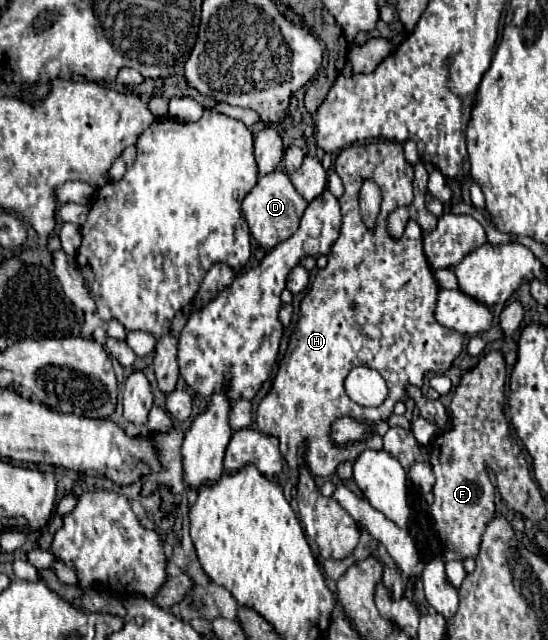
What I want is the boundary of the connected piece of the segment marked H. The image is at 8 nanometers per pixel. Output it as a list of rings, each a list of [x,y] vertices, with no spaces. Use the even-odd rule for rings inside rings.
[[[372,142],[372,144],[352,144],[344,148],[336,162],[334,162],[336,174],[344,182],[344,196],[340,198],[342,208],[342,228],[338,240],[332,244],[328,252],[328,266],[324,270],[318,270],[310,292],[304,296],[300,304],[300,316],[298,322],[290,334],[288,348],[280,360],[276,378],[272,382],[272,390],[262,398],[258,410],[256,410],[256,426],[260,432],[268,436],[276,436],[280,440],[280,454],[288,462],[290,468],[298,468],[300,464],[306,464],[308,470],[314,476],[330,476],[336,472],[336,468],[342,462],[354,462],[364,450],[381,450],[383,448],[382,437],[370,438],[368,442],[336,448],[330,442],[330,424],[340,416],[352,416],[358,420],[370,420],[380,422],[386,420],[396,402],[406,402],[408,392],[406,386],[418,386],[424,384],[424,374],[432,368],[442,368],[446,372],[452,364],[452,360],[462,352],[464,336],[460,332],[454,332],[450,328],[440,326],[434,320],[434,300],[438,294],[438,284],[434,280],[430,264],[426,264],[426,256],[422,252],[422,230],[414,220],[408,220],[408,226],[404,230],[404,236],[400,240],[392,240],[386,234],[386,220],[388,214],[404,204],[412,202],[412,166],[404,160],[404,150],[400,142]],[[362,180],[374,180],[382,190],[382,206],[374,228],[366,228],[366,224],[360,218],[358,212],[358,190]],[[364,324],[376,326],[382,334],[378,340],[372,340],[368,336],[360,334],[360,328]],[[356,366],[368,366],[376,368],[388,386],[388,398],[378,408],[364,408],[354,404],[346,392],[344,392],[344,380],[348,372]]]

